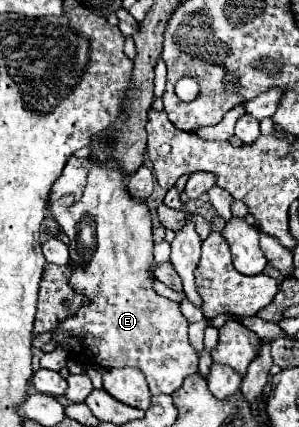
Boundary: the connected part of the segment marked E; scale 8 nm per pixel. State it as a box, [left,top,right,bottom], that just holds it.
[44,157,198,395]

